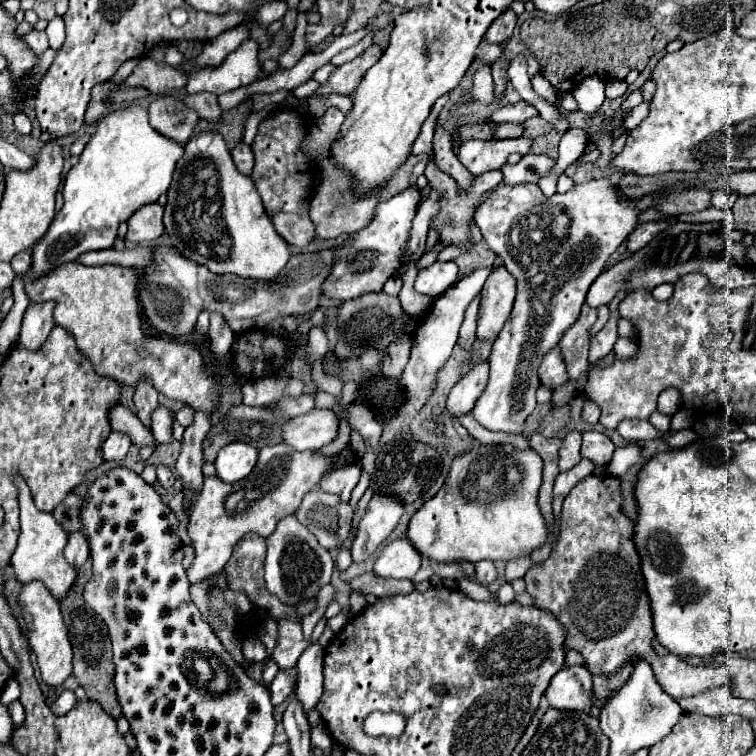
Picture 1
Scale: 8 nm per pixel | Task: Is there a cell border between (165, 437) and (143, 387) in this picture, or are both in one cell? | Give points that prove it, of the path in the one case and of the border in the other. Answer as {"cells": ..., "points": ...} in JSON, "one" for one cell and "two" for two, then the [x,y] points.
{"cells":"two","points":[[151,429],[152,414],[161,406]]}

